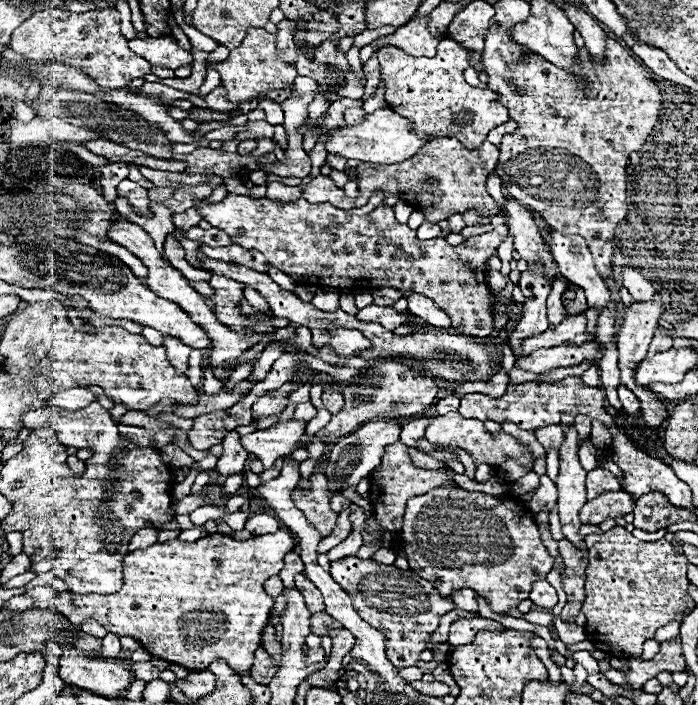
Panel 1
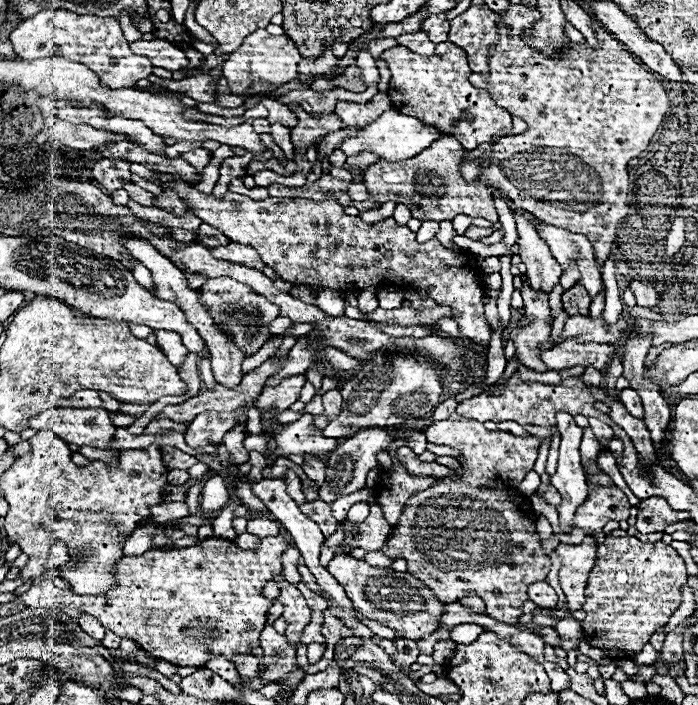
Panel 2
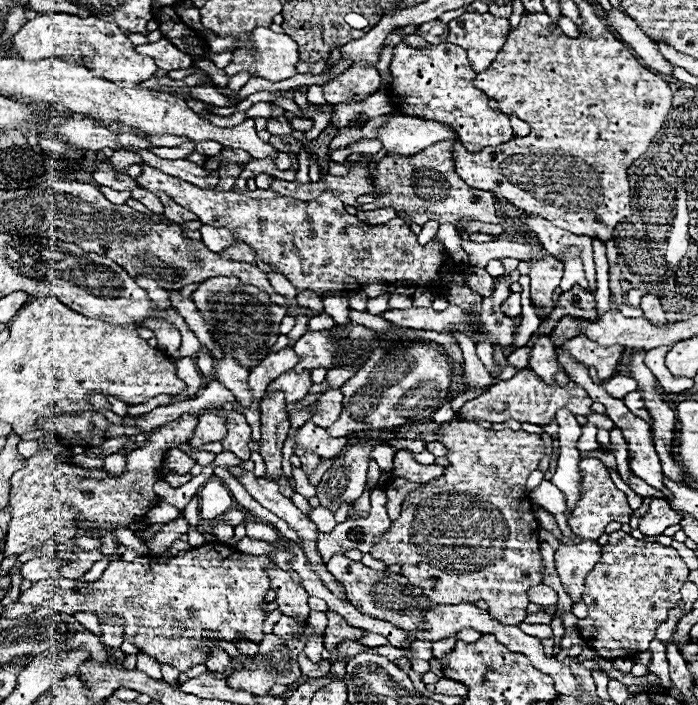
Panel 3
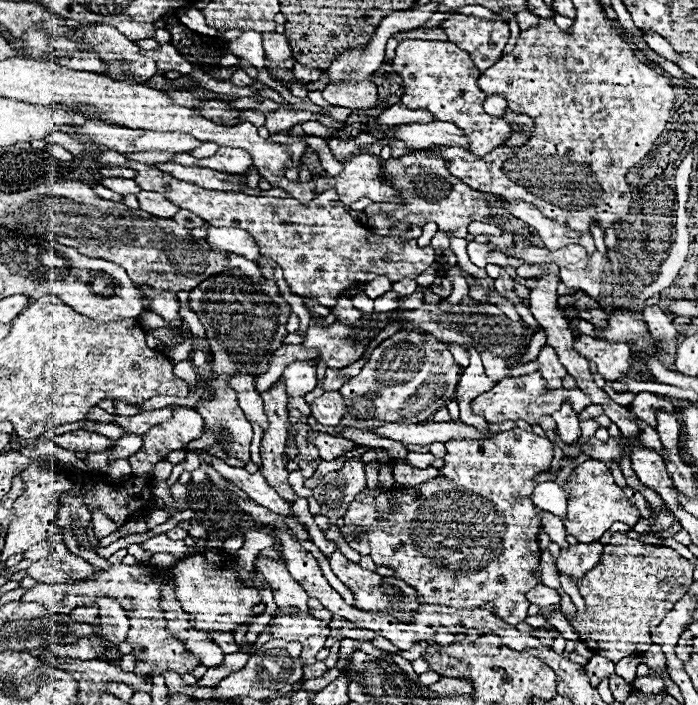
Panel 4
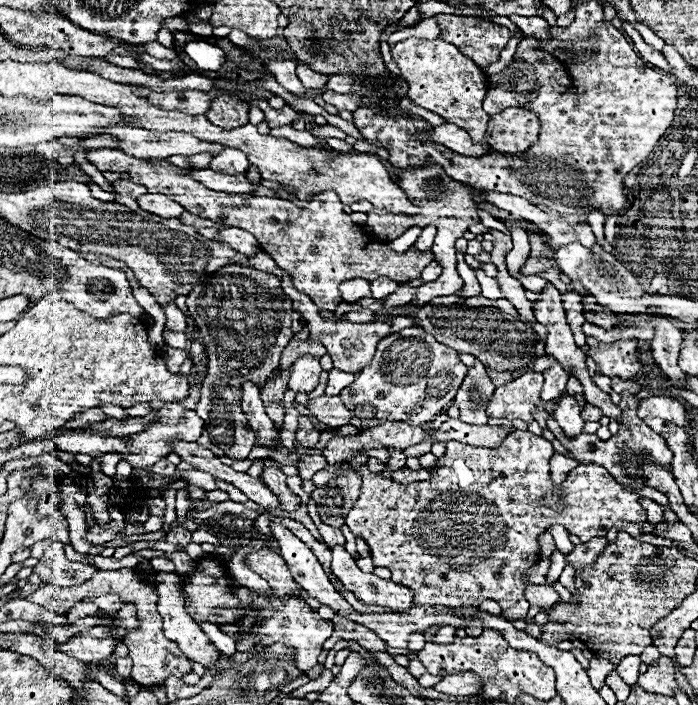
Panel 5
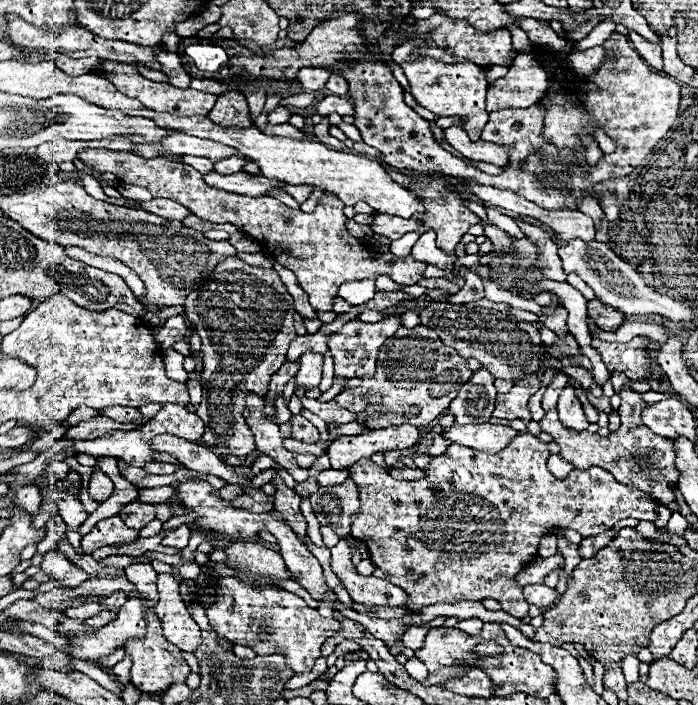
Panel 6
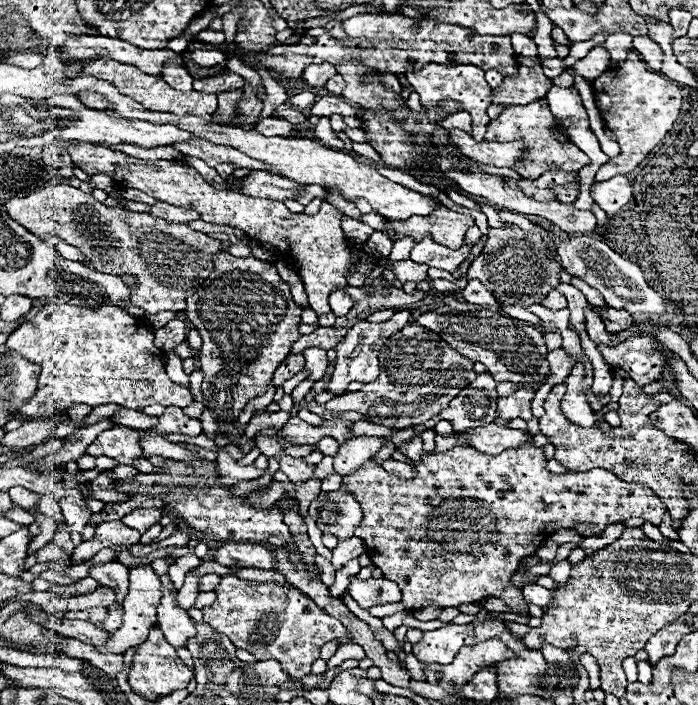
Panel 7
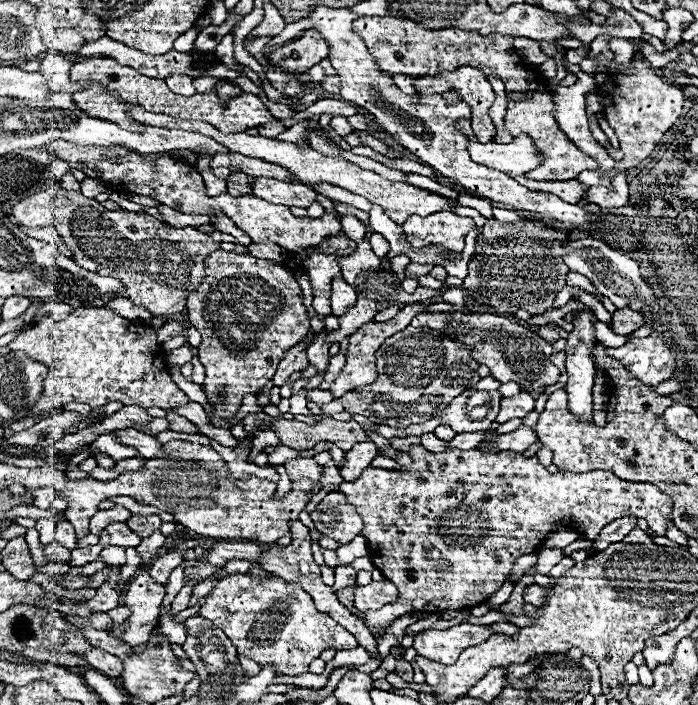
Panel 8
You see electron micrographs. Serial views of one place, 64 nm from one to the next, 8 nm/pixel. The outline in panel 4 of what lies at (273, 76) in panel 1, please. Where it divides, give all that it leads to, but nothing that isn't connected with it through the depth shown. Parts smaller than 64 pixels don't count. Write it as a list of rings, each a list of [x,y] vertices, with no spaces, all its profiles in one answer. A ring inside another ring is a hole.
[[[262,34],[262,38],[264,38],[266,60],[284,62],[284,60],[292,58],[292,48],[284,34]]]

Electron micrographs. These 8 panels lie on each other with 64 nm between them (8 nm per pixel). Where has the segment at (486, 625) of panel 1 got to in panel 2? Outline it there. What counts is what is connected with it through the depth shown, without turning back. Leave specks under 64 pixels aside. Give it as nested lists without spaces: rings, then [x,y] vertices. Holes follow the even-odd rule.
[[[460,624],[456,626],[452,632],[450,632],[450,638],[456,642],[456,644],[468,644],[472,640],[476,640],[480,634],[482,634],[482,626],[478,624]]]

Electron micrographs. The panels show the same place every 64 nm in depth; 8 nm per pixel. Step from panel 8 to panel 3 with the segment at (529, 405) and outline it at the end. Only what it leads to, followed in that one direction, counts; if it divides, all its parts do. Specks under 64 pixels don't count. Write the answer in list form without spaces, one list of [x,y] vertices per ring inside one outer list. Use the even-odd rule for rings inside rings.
[[[522,370],[518,372],[514,378],[510,380],[500,380],[498,384],[494,384],[488,392],[480,394],[474,400],[468,400],[458,414],[460,416],[472,416],[472,418],[480,418],[480,420],[498,424],[498,422],[506,422],[506,420],[516,420],[516,422],[530,422],[530,424],[538,424],[544,426],[550,420],[554,420],[556,410],[568,406],[568,410],[572,410],[572,414],[582,414],[588,416],[590,414],[590,406],[594,402],[588,398],[586,390],[576,386],[574,382],[570,382],[568,386],[548,386],[544,380],[540,380],[532,370]]]

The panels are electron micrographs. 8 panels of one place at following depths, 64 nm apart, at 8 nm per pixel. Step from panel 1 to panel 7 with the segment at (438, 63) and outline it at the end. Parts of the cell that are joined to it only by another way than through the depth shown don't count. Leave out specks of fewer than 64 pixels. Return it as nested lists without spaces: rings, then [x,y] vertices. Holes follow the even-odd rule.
[[[428,64],[428,66],[424,66],[422,72],[406,74],[406,78],[408,78],[410,86],[414,88],[414,92],[420,94],[420,102],[424,106],[436,106],[436,102],[440,102],[444,98],[464,104],[464,110],[470,112],[470,116],[472,116],[472,138],[476,138],[476,142],[484,142],[484,134],[490,124],[486,108],[492,104],[492,88],[484,78],[484,70],[480,70],[478,66],[472,66],[472,64],[458,64],[458,66]]]

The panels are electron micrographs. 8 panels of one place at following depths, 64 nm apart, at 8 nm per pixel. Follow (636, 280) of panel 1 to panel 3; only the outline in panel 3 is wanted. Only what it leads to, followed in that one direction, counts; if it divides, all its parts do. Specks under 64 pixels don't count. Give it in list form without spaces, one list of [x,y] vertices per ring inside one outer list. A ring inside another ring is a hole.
[[[646,294],[646,296],[642,298],[642,302],[640,302],[640,308],[644,310],[644,318],[650,320],[654,326],[664,326],[664,324],[668,324],[666,312],[662,310],[658,296]]]

